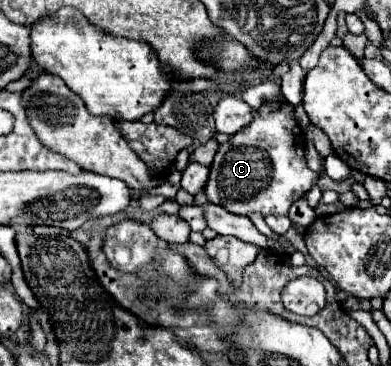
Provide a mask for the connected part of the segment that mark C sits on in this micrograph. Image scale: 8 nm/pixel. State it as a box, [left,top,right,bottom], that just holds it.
[205,99,317,217]

